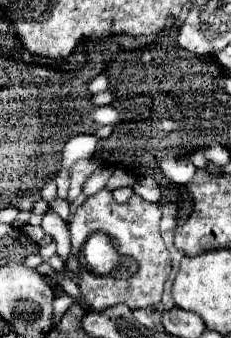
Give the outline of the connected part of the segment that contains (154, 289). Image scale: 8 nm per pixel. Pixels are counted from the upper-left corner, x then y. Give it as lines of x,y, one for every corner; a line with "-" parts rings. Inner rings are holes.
107,188
89,196
75,210
73,220
69,224
72,244
71,258
65,264
63,276
73,278
73,272
81,274
79,288
83,292
85,306
89,306
91,310
103,310
113,304
127,304
131,310
137,310
137,308
149,308
161,300
165,282
171,274
171,260
169,260
169,250
161,238
159,222
161,222
161,206
159,204
147,202
137,194
133,194
125,204
117,204
113,200
113,194
-
93,232
105,232
107,236
117,238
117,244
125,250
125,254
133,256
139,262
139,270
133,274
131,280
117,280
113,276
95,276
81,268
77,256
79,256
81,246

